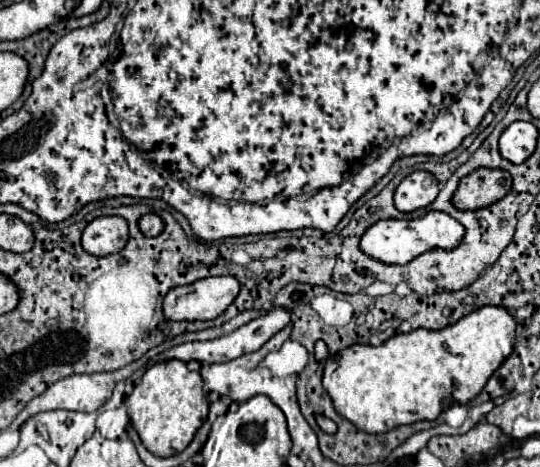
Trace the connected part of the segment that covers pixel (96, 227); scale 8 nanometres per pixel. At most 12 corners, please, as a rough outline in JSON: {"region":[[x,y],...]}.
{"region":[[97,217],[83,229],[87,253],[119,253],[129,239],[123,217]]}

